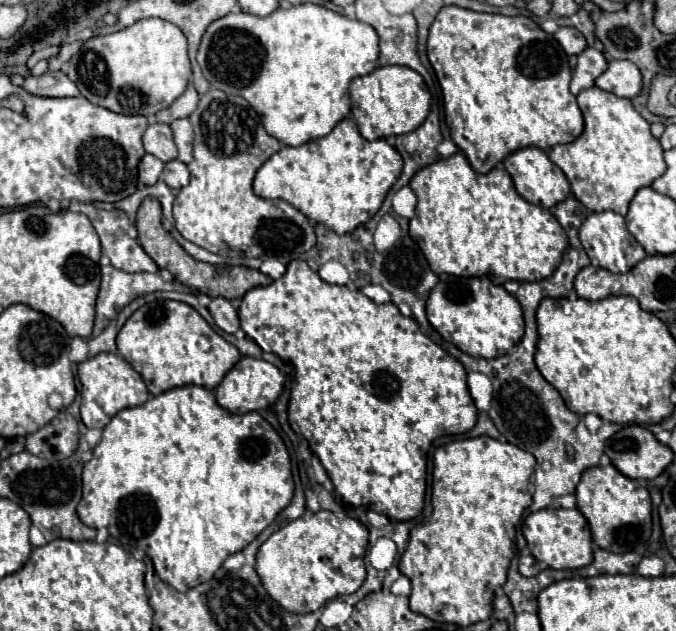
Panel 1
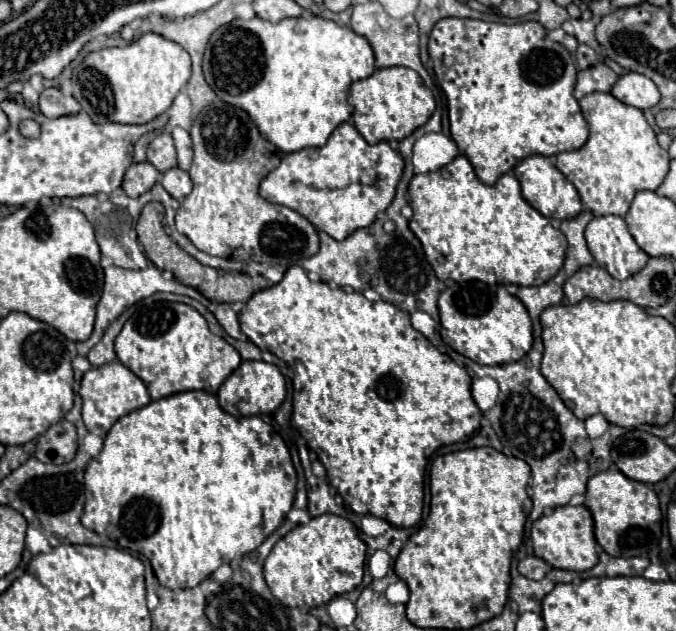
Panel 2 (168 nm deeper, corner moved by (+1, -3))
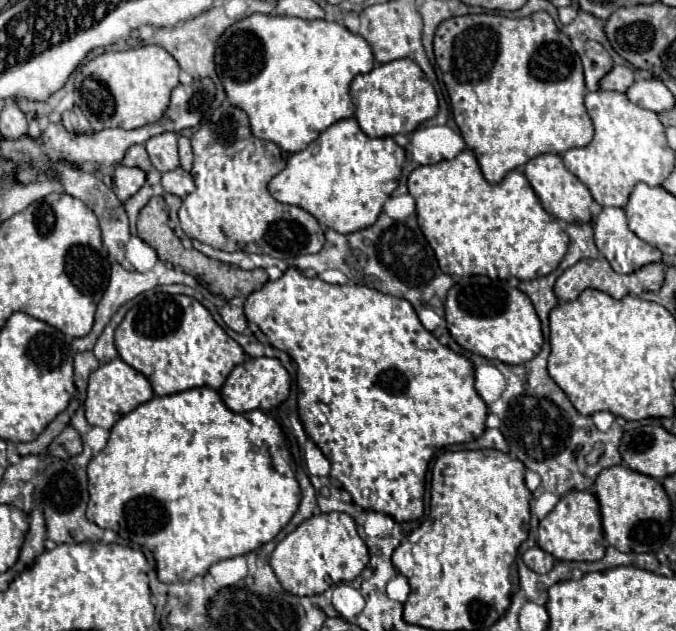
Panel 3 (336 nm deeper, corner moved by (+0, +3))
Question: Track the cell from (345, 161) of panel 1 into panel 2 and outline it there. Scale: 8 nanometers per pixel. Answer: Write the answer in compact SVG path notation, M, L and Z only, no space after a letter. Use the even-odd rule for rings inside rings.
M344 122L322 148L302 148L286 154L280 166L260 182L260 196L272 204L296 210L334 240L344 240L354 230L368 228L378 212L388 208L402 170L404 160L388 142L368 144L352 122Z

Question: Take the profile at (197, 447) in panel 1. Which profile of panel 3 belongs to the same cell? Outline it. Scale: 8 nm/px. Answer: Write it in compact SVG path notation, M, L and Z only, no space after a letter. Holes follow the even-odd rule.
M207 386L191 388L191 390L169 394L169 396L155 396L153 400L137 406L133 412L125 414L111 428L111 438L103 452L105 452L105 456L93 456L87 466L89 496L91 496L89 508L87 508L87 518L101 528L115 530L121 538L125 538L133 544L153 548L151 552L155 554L157 576L161 582L183 582L183 580L191 580L193 576L205 576L211 564L215 564L219 560L243 556L247 552L261 548L263 544L271 542L281 532L281 528L291 520L291 516L297 512L299 502L301 502L301 488L295 478L291 454L289 454L281 426L261 410L253 410L253 412L245 412L245 414L237 414L237 412L229 410L225 406L225 402L221 400L221 394Z

